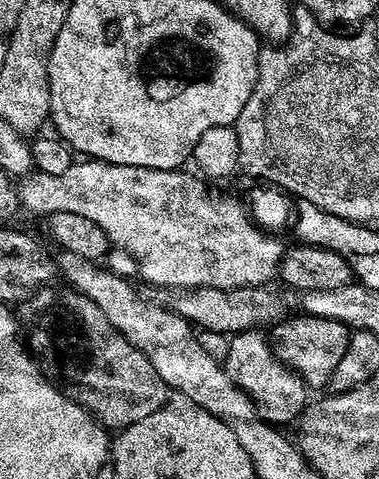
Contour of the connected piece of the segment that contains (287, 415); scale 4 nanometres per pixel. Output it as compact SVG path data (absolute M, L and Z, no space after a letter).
M262 330L236 332L229 337L224 367L230 381L245 392L258 410L258 415L271 426L293 425L308 407L308 385L291 368L276 358L267 333Z

